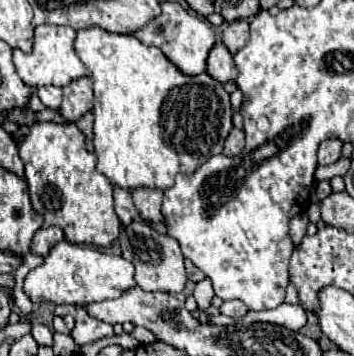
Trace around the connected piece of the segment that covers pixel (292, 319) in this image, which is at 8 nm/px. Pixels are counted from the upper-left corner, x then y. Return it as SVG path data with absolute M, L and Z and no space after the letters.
M283 303L277 309L269 309L269 311L249 311L243 319L229 319L225 315L217 315L217 317L211 317L209 323L215 323L215 325L247 323L249 325L249 323L255 323L255 321L267 321L267 323L275 323L275 325L287 327L291 331L299 331L307 323L307 313L303 311L301 305Z

